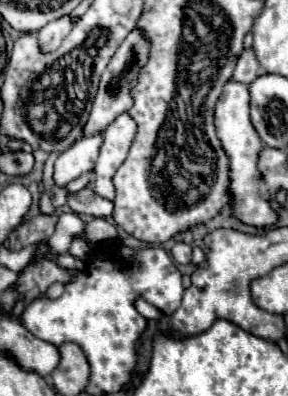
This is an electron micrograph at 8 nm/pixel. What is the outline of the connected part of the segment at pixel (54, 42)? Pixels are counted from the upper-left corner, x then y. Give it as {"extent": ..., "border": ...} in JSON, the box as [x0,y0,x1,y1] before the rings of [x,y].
{"extent":[37,16,73,54],"border":[[[63,16],[59,20],[53,20],[45,28],[41,28],[37,32],[37,40],[39,40],[41,52],[43,54],[49,54],[49,52],[57,50],[57,46],[61,46],[63,38],[71,32],[71,28],[73,28],[73,24],[71,24],[71,18],[69,16]]]}

